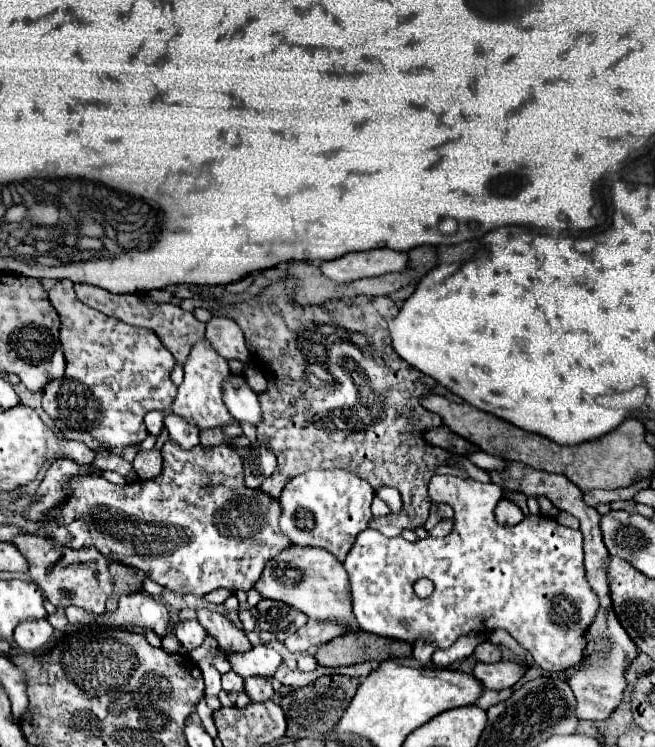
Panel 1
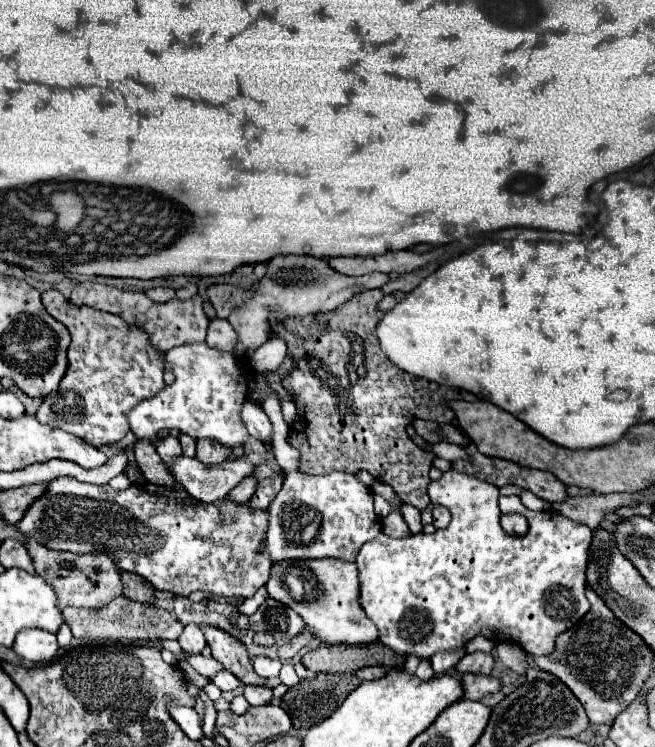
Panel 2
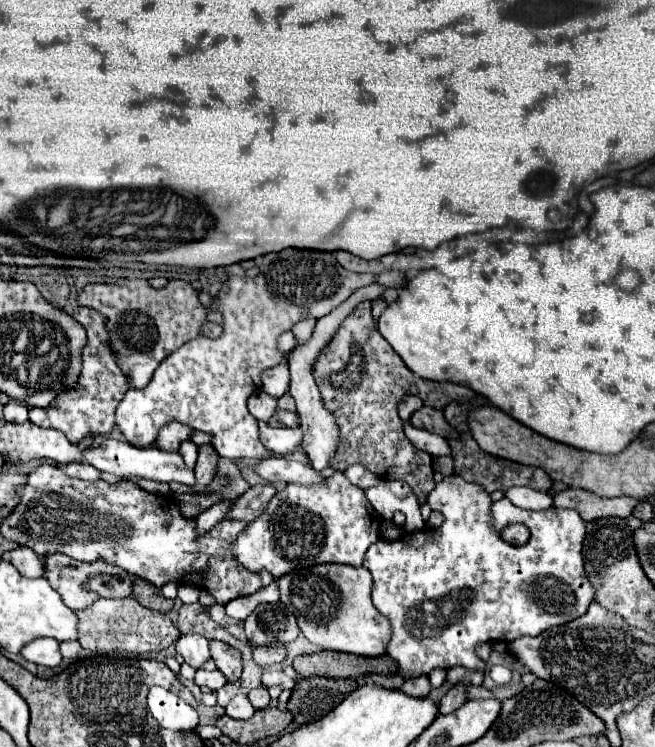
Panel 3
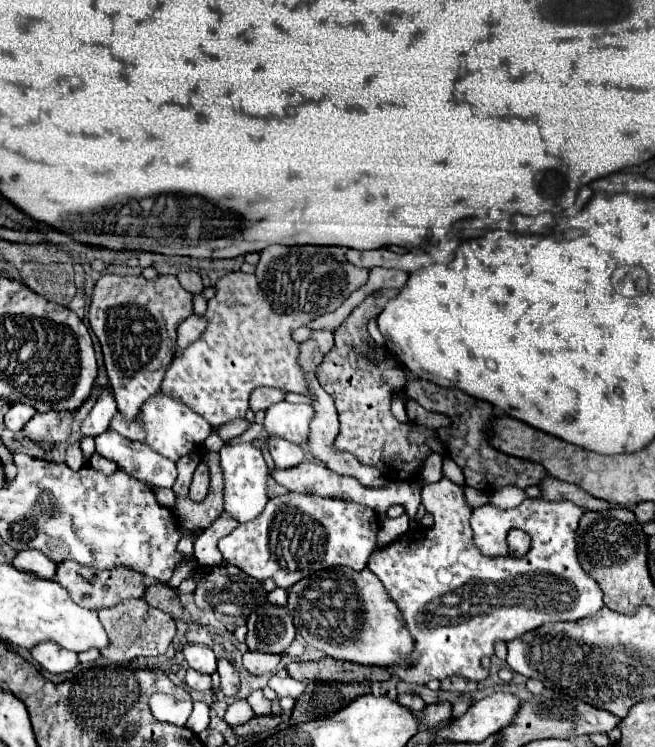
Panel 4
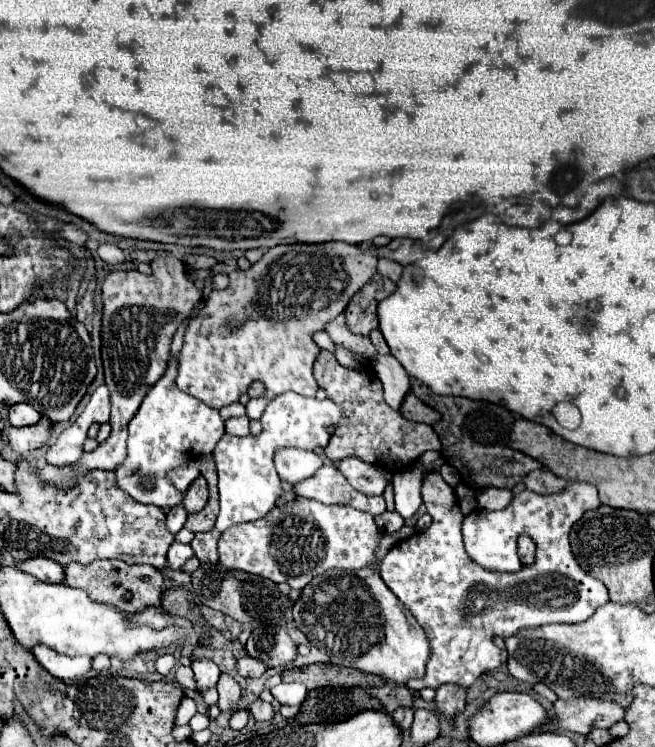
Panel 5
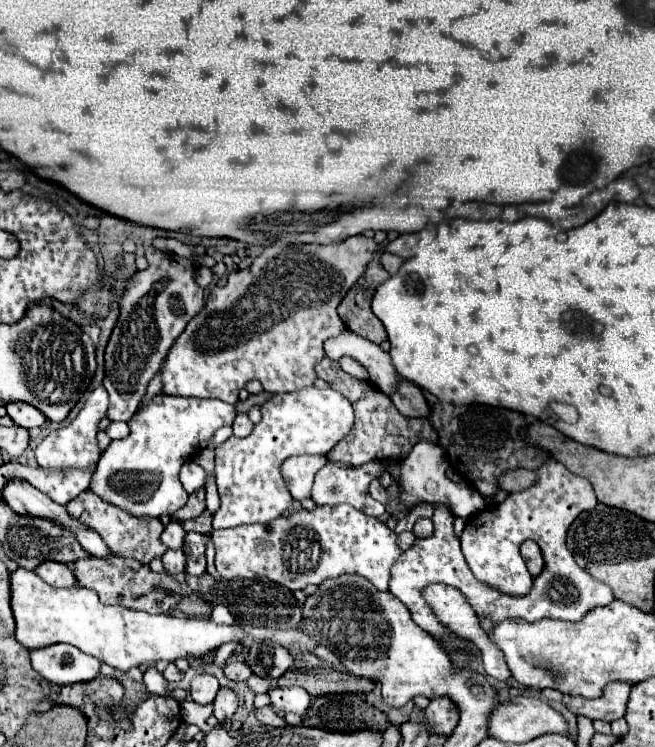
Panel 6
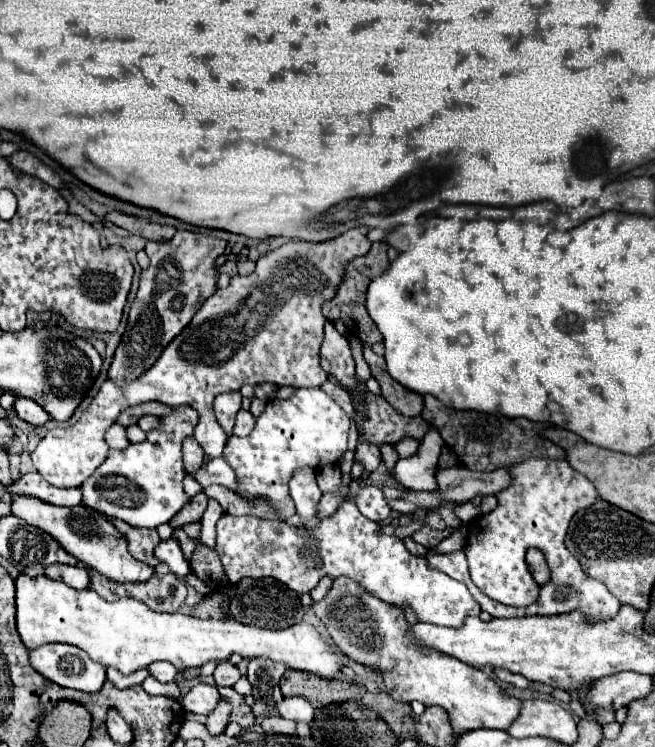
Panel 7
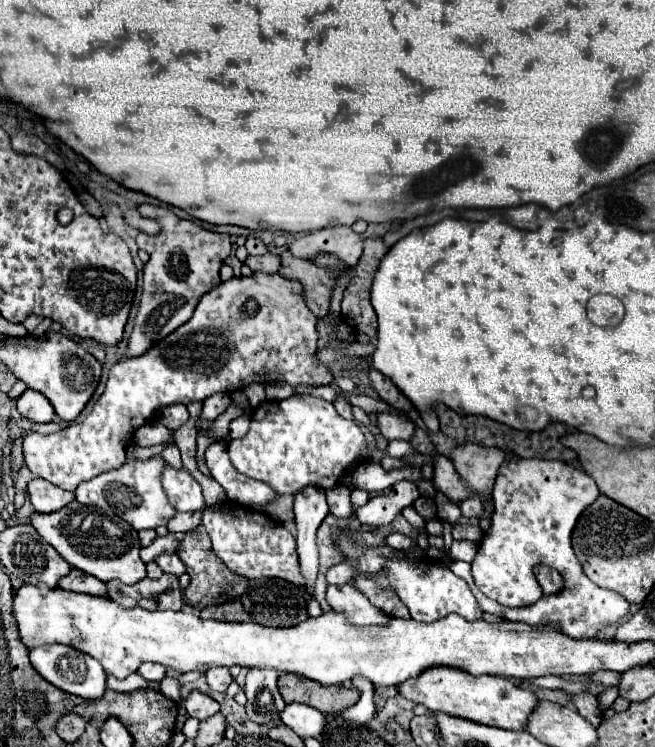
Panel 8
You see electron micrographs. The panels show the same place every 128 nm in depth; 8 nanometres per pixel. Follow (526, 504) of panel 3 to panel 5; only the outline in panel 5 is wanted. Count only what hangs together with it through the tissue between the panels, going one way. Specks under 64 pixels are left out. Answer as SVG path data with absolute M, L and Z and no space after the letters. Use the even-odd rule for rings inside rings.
M486 488L476 494L478 508L482 510L502 510L510 500L512 500L512 492L500 488Z

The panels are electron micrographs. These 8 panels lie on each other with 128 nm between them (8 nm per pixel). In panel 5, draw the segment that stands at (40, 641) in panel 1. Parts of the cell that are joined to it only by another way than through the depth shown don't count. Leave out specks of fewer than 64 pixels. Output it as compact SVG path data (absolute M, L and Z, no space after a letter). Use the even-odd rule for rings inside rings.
M34 646L32 654L36 656L38 664L42 668L46 668L46 672L50 672L54 678L60 680L74 680L84 676L90 668L92 668L92 658L88 656L66 656L66 654L58 654L48 646Z

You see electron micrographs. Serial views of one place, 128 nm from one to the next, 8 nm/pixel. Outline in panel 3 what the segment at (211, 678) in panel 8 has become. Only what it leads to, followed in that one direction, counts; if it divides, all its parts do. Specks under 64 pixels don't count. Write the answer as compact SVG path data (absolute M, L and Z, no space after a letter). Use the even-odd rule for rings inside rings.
M260 646L260 648L252 648L252 660L258 666L276 666L286 658L286 648L284 646Z

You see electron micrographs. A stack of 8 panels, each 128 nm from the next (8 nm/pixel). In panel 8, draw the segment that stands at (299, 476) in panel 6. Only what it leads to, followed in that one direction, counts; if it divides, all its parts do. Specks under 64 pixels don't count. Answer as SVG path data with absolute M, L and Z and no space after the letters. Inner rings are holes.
M308 486L296 492L294 500L294 518L298 528L298 560L300 572L306 580L306 590L312 592L318 578L318 548L316 548L316 530L328 514L326 494L320 488Z

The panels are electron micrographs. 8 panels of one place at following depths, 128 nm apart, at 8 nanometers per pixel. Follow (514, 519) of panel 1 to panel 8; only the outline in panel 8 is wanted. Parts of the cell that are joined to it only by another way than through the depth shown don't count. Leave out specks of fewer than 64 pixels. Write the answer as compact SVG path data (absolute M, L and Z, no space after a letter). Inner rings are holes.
M538 566L536 578L538 578L538 582L540 582L540 586L542 586L542 592L544 592L546 596L558 594L558 592L564 590L564 578L562 578L556 570L552 570L552 568L548 568L548 566Z

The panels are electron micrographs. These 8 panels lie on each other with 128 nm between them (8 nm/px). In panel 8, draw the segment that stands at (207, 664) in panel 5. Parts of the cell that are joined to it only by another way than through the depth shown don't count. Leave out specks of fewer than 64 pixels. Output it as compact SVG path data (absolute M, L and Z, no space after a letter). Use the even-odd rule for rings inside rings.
M192 692L192 694L184 700L184 706L186 706L186 712L188 712L192 718L200 720L200 722L206 720L206 718L210 718L210 716L214 716L214 714L220 710L218 702L212 700L210 696L202 694L202 692Z

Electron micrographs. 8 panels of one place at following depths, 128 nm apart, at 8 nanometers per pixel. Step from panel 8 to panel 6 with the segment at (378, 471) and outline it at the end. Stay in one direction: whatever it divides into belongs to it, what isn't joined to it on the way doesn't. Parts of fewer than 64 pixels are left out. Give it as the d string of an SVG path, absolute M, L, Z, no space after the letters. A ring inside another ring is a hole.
M420 442L416 444L416 448L412 448L412 452L404 458L402 468L400 468L400 486L402 486L402 500L406 502L406 506L416 506L416 502L428 502L428 504L444 504L452 510L454 516L468 520L472 514L480 512L486 502L482 500L482 496L478 494L476 488L470 488L468 482L452 482L446 478L446 452L444 448L436 442Z

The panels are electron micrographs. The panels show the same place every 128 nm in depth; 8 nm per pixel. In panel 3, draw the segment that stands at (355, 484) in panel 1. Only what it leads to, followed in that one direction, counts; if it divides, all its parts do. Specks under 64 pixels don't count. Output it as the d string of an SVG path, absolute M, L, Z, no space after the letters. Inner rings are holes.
M310 318L310 320L302 320L300 324L296 324L296 328L292 328L292 332L294 332L296 338L298 338L298 344L304 344L304 342L310 338L314 326L316 326L316 320ZM280 364L268 372L262 374L262 388L270 394L280 398L282 394L288 392L288 384L290 384L290 376L288 376L288 364ZM334 472L326 484L316 486L298 486L288 484L282 492L276 492L272 500L266 506L266 512L258 516L244 532L240 532L238 540L232 542L232 556L238 564L242 564L250 572L270 572L274 580L280 576L286 576L288 572L310 568L316 564L350 564L350 566L362 566L364 552L380 538L380 524L382 518L370 502L366 500L364 492L350 484L348 478L342 472Z

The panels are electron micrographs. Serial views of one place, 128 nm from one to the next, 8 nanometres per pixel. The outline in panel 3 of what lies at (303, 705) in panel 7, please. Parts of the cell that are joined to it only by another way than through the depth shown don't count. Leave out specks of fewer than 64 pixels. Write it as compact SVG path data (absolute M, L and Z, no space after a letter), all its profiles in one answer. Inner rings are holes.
M270 668L270 670L266 670L266 672L262 674L262 684L264 684L266 688L270 688L270 686L280 686L282 690L292 690L292 688L296 688L296 680L294 680L294 678L288 678L280 668Z

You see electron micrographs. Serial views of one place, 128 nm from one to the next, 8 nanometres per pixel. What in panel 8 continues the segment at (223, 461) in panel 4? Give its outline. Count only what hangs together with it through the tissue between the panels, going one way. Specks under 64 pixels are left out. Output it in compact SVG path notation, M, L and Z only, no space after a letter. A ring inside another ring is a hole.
M290 396L278 402L262 402L252 412L248 434L228 442L228 454L232 466L240 474L266 482L280 494L292 494L306 486L330 490L342 482L346 470L354 464L380 464L384 456L402 460L408 454L416 454L416 450L404 440L390 440L386 450L368 446L358 422L338 416L334 404L314 396Z

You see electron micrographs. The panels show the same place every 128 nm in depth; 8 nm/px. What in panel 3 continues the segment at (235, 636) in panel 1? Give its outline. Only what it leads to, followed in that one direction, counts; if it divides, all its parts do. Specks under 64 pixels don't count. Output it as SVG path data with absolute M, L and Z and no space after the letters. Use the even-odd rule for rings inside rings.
M210 642L210 652L216 668L226 676L228 682L236 682L242 674L242 658L240 652L222 642Z

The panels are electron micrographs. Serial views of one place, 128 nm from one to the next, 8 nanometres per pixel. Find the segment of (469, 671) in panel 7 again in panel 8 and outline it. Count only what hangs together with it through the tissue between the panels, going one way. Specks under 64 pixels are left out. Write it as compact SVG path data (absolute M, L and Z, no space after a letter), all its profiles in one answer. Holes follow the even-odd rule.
M352 584L344 586L328 586L326 600L334 610L344 610L344 614L350 618L352 624L384 624L388 616L380 612L376 606L368 602L366 596L356 592ZM428 668L422 672L422 676L406 680L398 686L398 692L414 702L424 704L430 710L440 710L450 716L462 716L468 720L476 720L478 724L496 726L504 730L526 730L526 722L530 712L540 704L540 698L536 692L514 686L508 678L498 676L472 676L462 670L452 668Z

